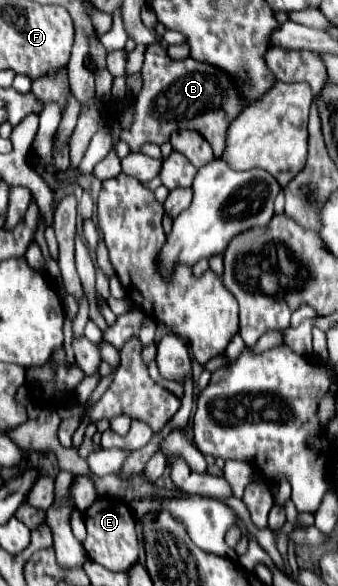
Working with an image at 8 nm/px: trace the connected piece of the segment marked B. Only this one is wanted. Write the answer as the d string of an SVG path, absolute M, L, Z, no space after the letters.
M160 44L146 48L140 74L142 88L132 102L134 122L130 130L120 132L120 140L128 144L130 152L140 152L146 142L162 146L176 130L196 130L210 142L214 156L222 156L226 146L226 128L244 110L244 102L238 96L234 82L210 64L202 64L192 58L170 60Z

